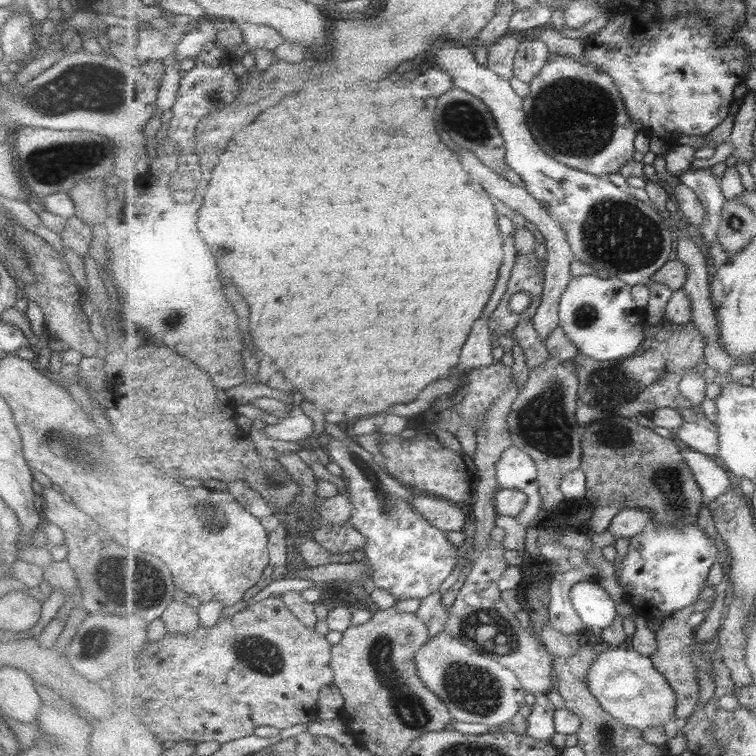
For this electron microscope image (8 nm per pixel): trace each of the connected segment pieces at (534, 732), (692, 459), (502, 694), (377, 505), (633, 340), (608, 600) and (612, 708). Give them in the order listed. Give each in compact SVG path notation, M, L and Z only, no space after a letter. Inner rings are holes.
M547 694L539 695L528 718L526 734L540 741L549 741L551 736L555 736L556 714L557 708L551 698Z
M691 448L684 451L684 458L704 492L706 504L717 500L731 488L734 477L717 462L716 458Z
M441 631L429 638L429 642L415 656L417 673L425 685L448 705L451 715L461 722L485 724L496 729L525 706L525 688L513 670L501 666L473 645L467 637L457 638Z
M348 434L344 440L332 438L327 448L331 461L343 471L343 478L348 483L348 497L353 504L353 514L347 523L353 524L358 532L368 538L362 555L371 564L371 570L373 570L371 578L374 586L387 590L396 601L405 598L423 600L431 596L435 590L439 590L439 586L449 578L453 568L460 562L459 548L450 544L447 532L433 526L413 507L411 500L414 495L411 487L396 480L386 468L379 466L373 454L359 446L351 434Z
M602 273L580 275L571 278L567 290L561 296L561 304L559 304L560 327L565 329L569 339L579 347L580 352L584 355L599 361L630 359L642 351L645 340L646 322L641 323L635 317L637 307L636 300L632 295L632 285L627 284L622 277L611 277Z
M579 582L571 589L571 600L586 628L599 631L617 618L615 600L593 582Z
M628 643L610 646L595 658L593 666L589 666L588 685L591 693L597 697L602 707L627 726L644 731L646 728L657 726L663 728L665 724L669 724L671 721L674 721L676 725L680 724L677 720L673 720L675 718L675 706L677 706L675 689L664 674L660 672L660 669L653 664L651 657L637 652Z

